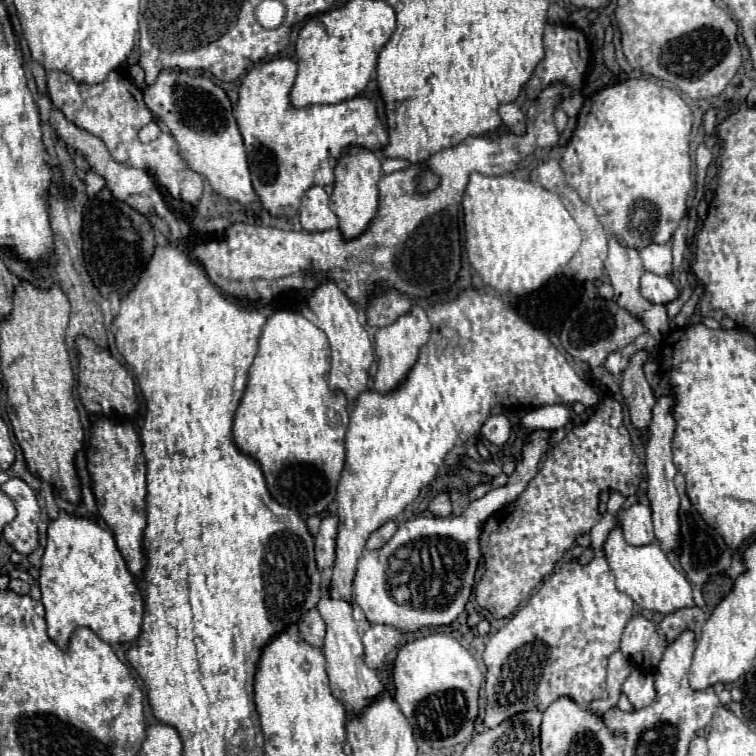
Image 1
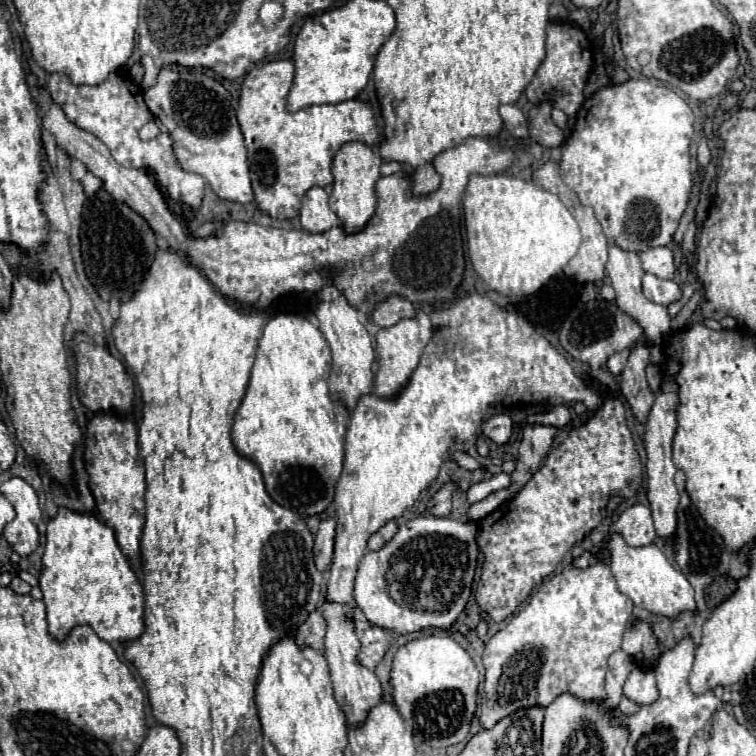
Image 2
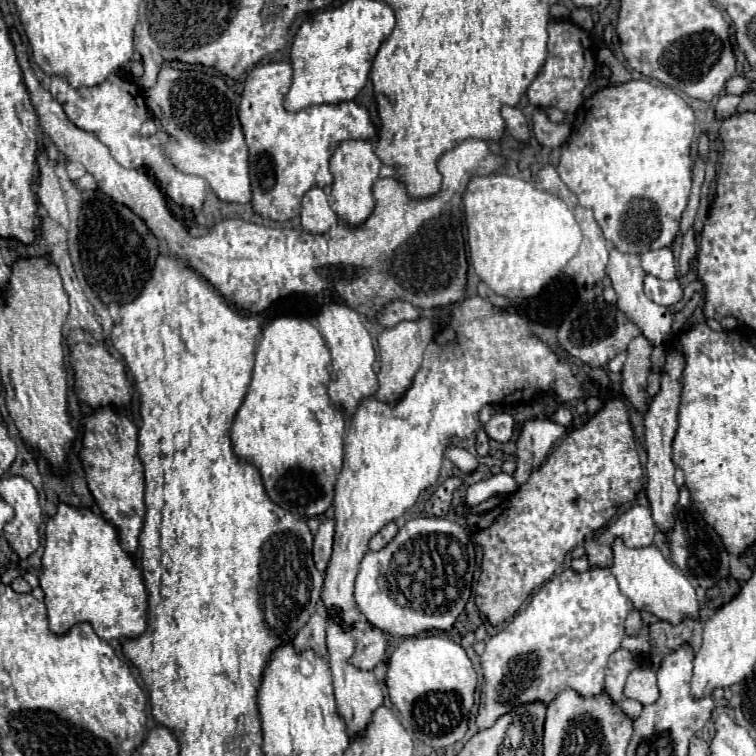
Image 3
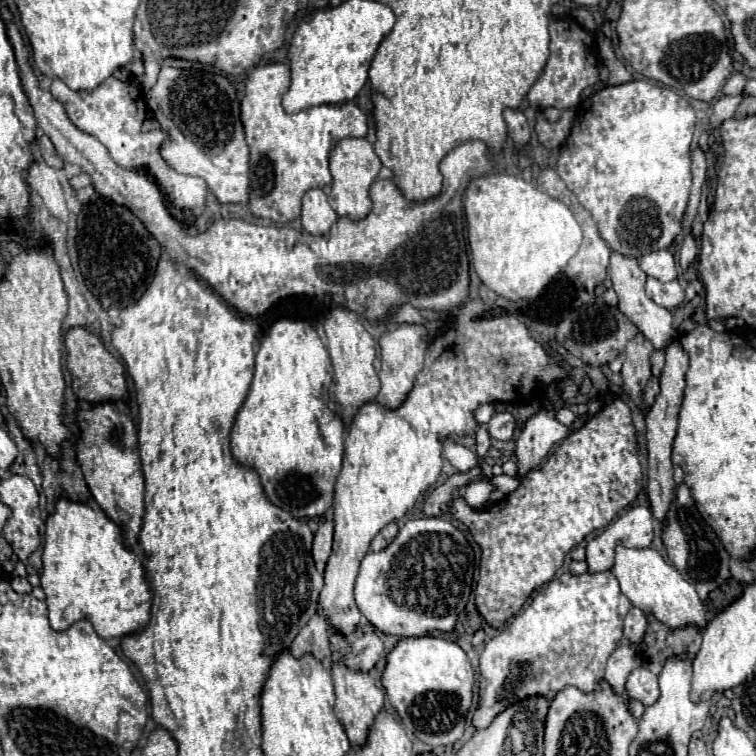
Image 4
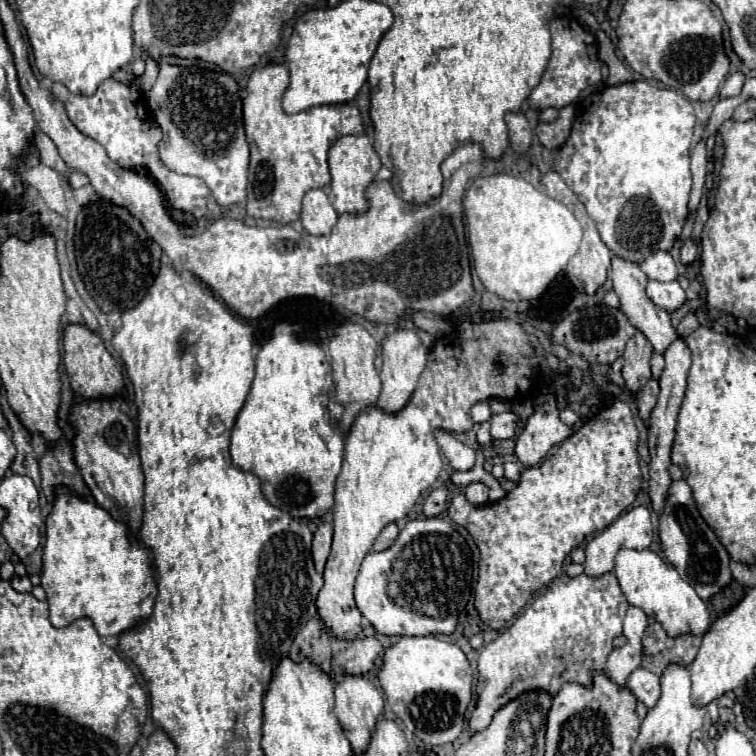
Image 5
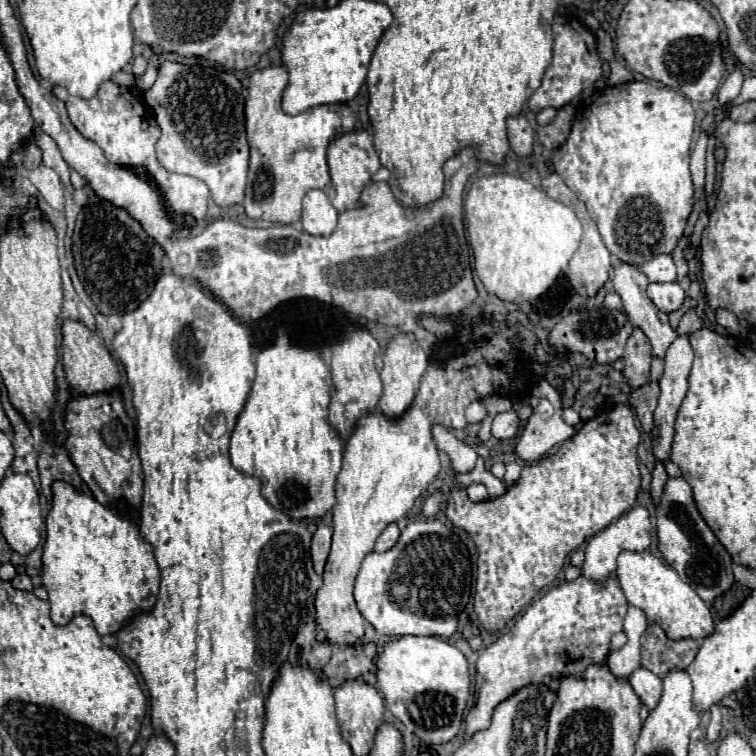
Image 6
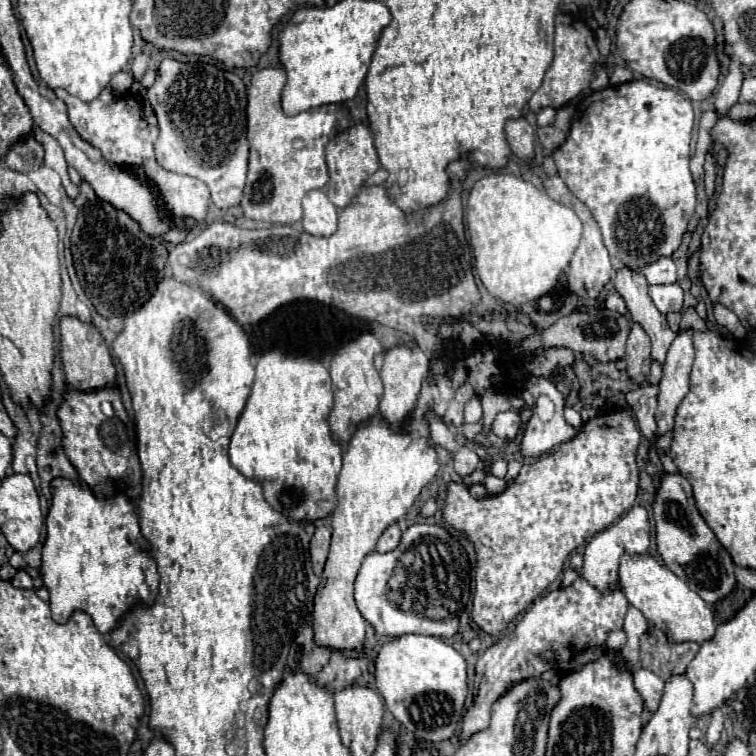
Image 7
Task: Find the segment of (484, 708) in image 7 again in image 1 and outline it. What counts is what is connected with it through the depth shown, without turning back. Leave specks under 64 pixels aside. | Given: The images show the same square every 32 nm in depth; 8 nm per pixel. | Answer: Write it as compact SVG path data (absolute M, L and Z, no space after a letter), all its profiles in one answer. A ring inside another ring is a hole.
M614 492L614 494L610 496L610 500L608 500L608 512L606 512L606 514L600 518L600 522L590 530L592 546L594 546L594 558L592 558L588 564L580 564L576 558L570 560L570 562L566 562L566 564L562 564L554 574L550 574L550 576L542 582L540 590L538 590L536 594L530 596L530 600L510 618L510 622L508 622L504 628L500 628L494 636L490 636L490 640L488 640L488 644L486 644L486 650L484 650L484 656L482 656L482 658L484 658L484 664L486 664L486 672L488 672L488 674L486 674L486 706L484 706L484 714L486 714L484 724L486 724L488 728L496 728L500 722L512 718L512 716L518 714L518 712L528 712L528 710L540 710L540 712L544 712L554 700L564 698L564 696L568 696L570 700L574 700L574 702L580 704L580 706L584 706L586 702L589 702L585 706L586 710L593 712L599 717L602 717L604 713L608 711L602 710L602 708L596 708L596 706L600 706L600 702L606 702L608 697L604 700L596 700L596 698L604 698L604 696L606 696L606 666L608 666L608 656L614 654L616 650L620 650L620 636L622 636L622 630L624 630L626 622L628 622L630 616L632 616L634 602L632 602L632 598L630 598L628 594L624 594L624 592L620 592L620 590L616 588L614 576L612 576L612 572L610 572L610 568L608 568L608 564L606 564L606 558L604 558L602 544L604 544L608 532L612 530L612 526L614 526L614 522L616 522L616 516L618 516L618 510L622 508L624 502L626 502L626 496L622 496L620 492Z

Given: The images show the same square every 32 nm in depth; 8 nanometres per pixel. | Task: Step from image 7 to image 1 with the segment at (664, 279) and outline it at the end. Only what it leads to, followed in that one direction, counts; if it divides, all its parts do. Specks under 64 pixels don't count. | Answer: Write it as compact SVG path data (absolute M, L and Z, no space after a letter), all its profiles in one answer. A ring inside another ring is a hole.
M648 244L646 248L640 250L644 268L658 274L666 276L672 270L672 248L670 244Z

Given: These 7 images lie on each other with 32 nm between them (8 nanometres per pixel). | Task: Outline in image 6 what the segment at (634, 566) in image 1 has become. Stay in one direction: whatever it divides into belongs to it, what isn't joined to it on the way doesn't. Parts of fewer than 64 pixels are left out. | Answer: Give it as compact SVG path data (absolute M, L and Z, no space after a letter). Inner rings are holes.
M630 550L620 552L616 578L628 602L644 610L646 618L660 624L670 638L702 640L712 632L714 622L712 622L712 614L708 606L686 582L682 582L682 578L676 574L676 570L670 564L662 562L652 552L630 552Z

